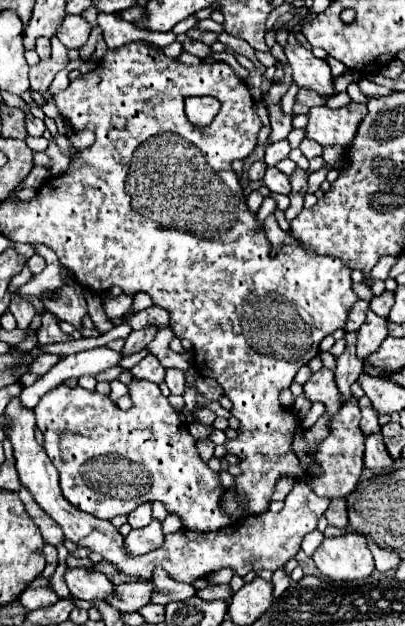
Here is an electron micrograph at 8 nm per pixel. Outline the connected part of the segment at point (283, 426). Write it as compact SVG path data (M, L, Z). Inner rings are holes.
M130 42L122 48L116 48L116 50L108 50L106 56L98 62L98 66L88 72L88 74L82 74L78 76L74 82L70 82L70 86L62 92L58 92L54 96L56 100L56 106L60 110L60 114L64 116L64 120L72 126L72 128L78 128L78 130L90 130L94 132L96 136L96 142L90 150L86 152L78 152L78 156L70 162L70 168L66 174L62 176L56 176L52 178L52 182L44 182L44 186L38 190L38 194L30 200L30 202L56 202L56 204L48 204L52 206L54 210L58 210L58 214L54 212L46 212L42 204L36 206L38 212L30 214L32 218L28 220L28 214L26 214L26 224L24 226L18 226L18 230L26 232L26 236L34 236L34 238L24 238L24 240L34 240L34 242L42 242L46 246L50 246L60 264L64 268L68 268L74 278L88 286L92 292L96 294L102 294L106 292L108 288L112 286L120 286L126 294L136 294L136 292L148 292L152 296L152 302L156 306L162 306L170 312L170 326L172 330L176 332L178 338L188 338L196 350L196 356L194 356L194 368L198 370L198 376L204 376L204 378L212 378L216 380L222 388L224 388L224 394L232 400L232 416L236 416L240 420L240 428L238 428L238 436L232 438L232 440L226 440L224 448L238 456L240 458L240 470L242 474L234 476L234 486L232 488L226 488L224 494L222 494L222 510L232 518L232 520L240 520L244 516L258 516L258 514L264 514L270 506L270 498L272 498L272 492L276 488L276 482L280 478L296 478L296 480L304 480L318 496L328 496L328 498L344 498L348 496L350 492L354 492L358 480L360 480L360 474L362 474L362 468L364 468L364 434L358 426L360 422L360 406L358 406L358 398L352 396L350 400L346 400L342 404L342 408L338 410L338 416L332 416L330 420L330 430L328 430L328 438L324 438L322 442L318 442L316 450L310 450L304 434L306 430L302 428L302 422L300 418L292 412L292 410L286 410L280 406L278 402L278 394L282 388L288 388L288 384L292 384L296 372L300 366L308 364L314 354L318 354L318 344L322 342L324 336L332 334L336 328L344 328L344 322L346 322L346 314L348 310L354 306L354 302L358 300L356 292L352 290L352 270L348 266L342 264L342 260L334 258L334 256L318 256L314 254L310 248L298 248L298 246L282 246L278 252L272 252L264 232L260 230L258 232L258 224L256 224L256 218L254 214L248 212L248 206L244 210L244 196L242 196L242 186L238 182L238 176L236 172L230 168L230 162L232 160L242 160L246 156L252 154L254 146L256 146L256 136L262 128L262 122L260 122L260 116L256 114L254 110L254 100L248 92L248 86L244 82L240 82L234 74L234 70L226 64L226 62L204 62L200 66L182 66L178 64L176 60L172 58L166 58L164 54L158 54L158 52L152 52L144 42ZM186 96L214 96L220 100L222 108L218 112L218 116L212 120L210 126L206 128L196 128L188 122L186 114L184 114L184 98ZM312 464L318 464L322 466L322 476L314 476L310 474L310 466Z

